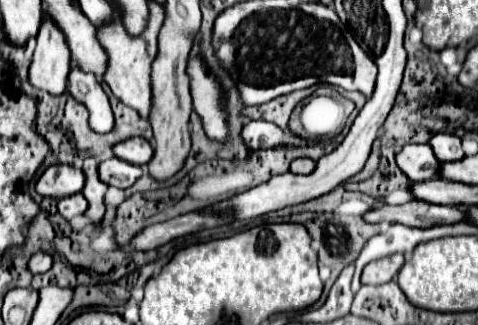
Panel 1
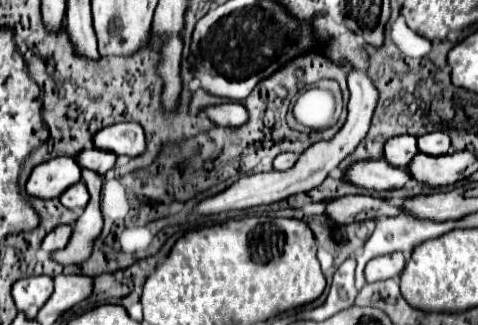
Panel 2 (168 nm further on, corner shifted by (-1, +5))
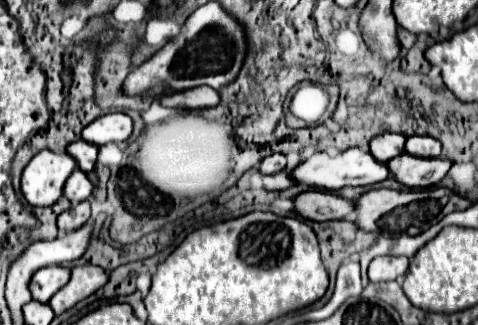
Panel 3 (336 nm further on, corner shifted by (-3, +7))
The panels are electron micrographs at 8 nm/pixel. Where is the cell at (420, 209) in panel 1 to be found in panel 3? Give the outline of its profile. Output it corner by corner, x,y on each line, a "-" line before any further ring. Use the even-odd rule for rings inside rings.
308,190
294,198
294,210
306,220
342,220
346,214
354,214
354,202
330,192

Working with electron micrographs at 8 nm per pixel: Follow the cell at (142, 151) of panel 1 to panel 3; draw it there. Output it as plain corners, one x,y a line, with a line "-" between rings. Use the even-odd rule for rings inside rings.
110,112
90,122
82,130
82,140
102,146
108,142
124,142
132,134
132,118
122,112

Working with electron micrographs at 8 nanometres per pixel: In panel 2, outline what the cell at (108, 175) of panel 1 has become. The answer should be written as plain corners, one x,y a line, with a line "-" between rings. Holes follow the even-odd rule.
98,148
84,150
80,154
80,166
90,168
90,170
98,172
100,176
106,176
106,172
110,172
116,166
116,156
110,152
102,152

